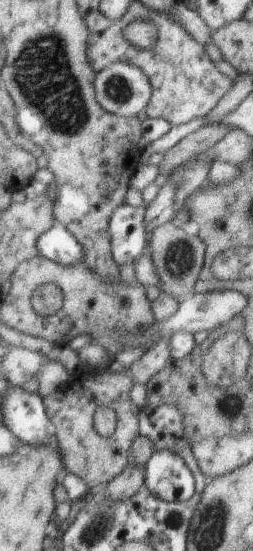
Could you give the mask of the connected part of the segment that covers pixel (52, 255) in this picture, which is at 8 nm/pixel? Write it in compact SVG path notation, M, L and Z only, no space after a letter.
M57 220L46 233L42 233L38 237L36 247L38 247L39 255L46 259L51 259L59 265L78 265L83 261L82 245Z

